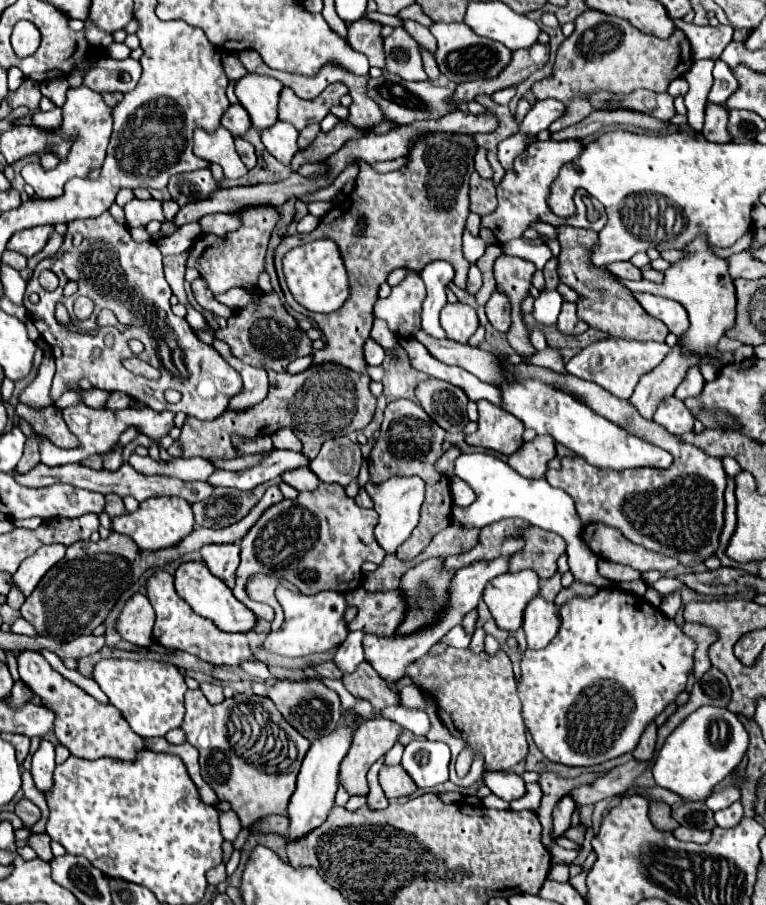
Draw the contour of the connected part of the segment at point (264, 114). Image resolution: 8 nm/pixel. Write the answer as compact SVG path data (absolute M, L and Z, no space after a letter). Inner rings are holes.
M246 74L236 82L236 96L250 114L252 126L258 130L278 122L278 96L282 84L276 78L262 74Z

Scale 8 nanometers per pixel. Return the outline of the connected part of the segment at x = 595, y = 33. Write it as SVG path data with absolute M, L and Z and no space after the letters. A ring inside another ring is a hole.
M594 10L582 12L574 24L576 28L572 36L568 36L558 48L552 76L532 86L532 92L538 100L556 98L562 100L566 106L564 116L550 124L550 132L568 128L589 116L594 108L588 96L596 90L632 92L638 88L646 88L654 92L666 92L668 84L674 78L684 76L692 66L690 42L680 30L662 40L634 30L634 26L630 26L630 22L622 18L606 16Z

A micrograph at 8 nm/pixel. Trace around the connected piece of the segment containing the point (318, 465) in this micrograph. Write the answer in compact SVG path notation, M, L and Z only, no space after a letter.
M330 438L322 444L318 456L308 464L308 468L324 484L348 486L360 472L362 454L358 442L350 438Z

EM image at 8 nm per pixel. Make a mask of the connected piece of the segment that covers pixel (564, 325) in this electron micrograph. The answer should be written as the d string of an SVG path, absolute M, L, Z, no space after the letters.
M564 302L562 304L562 312L558 316L558 328L564 332L564 334L576 334L576 326L578 330L584 330L584 322L580 322L580 318L576 316L576 304L574 302Z

